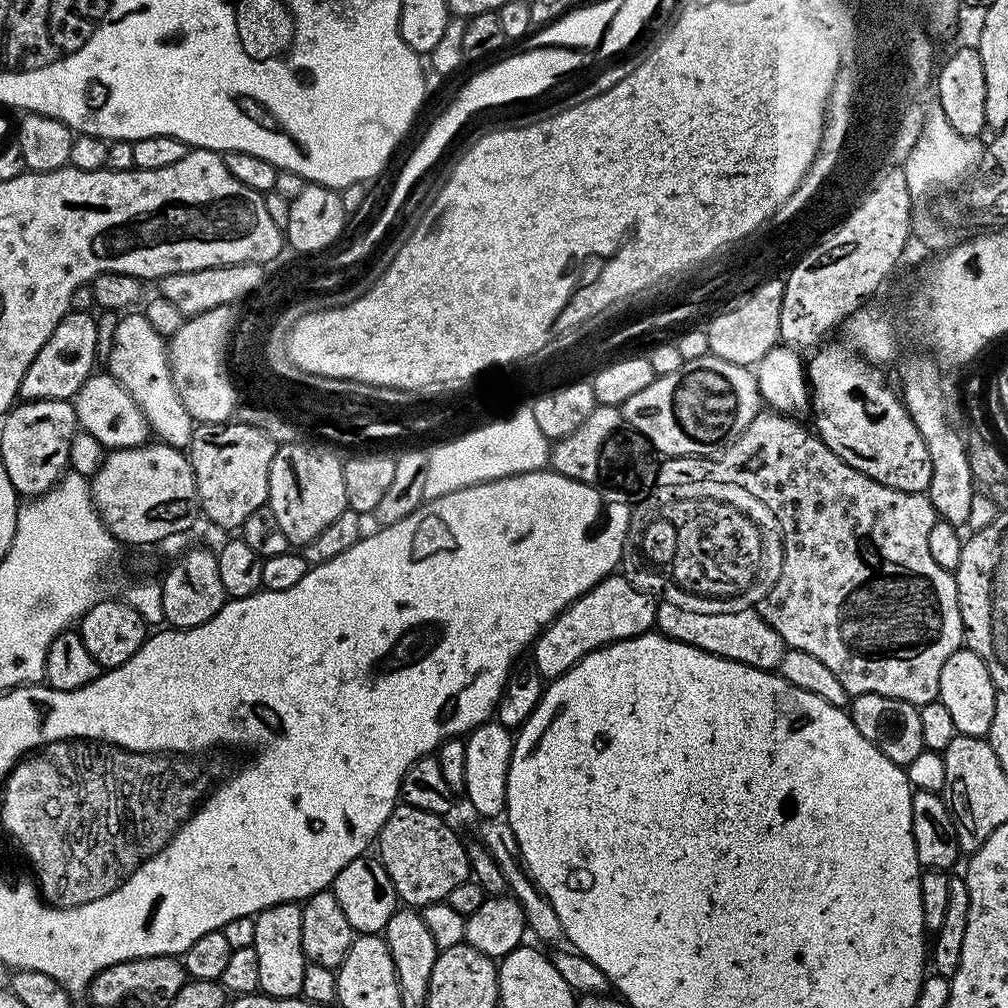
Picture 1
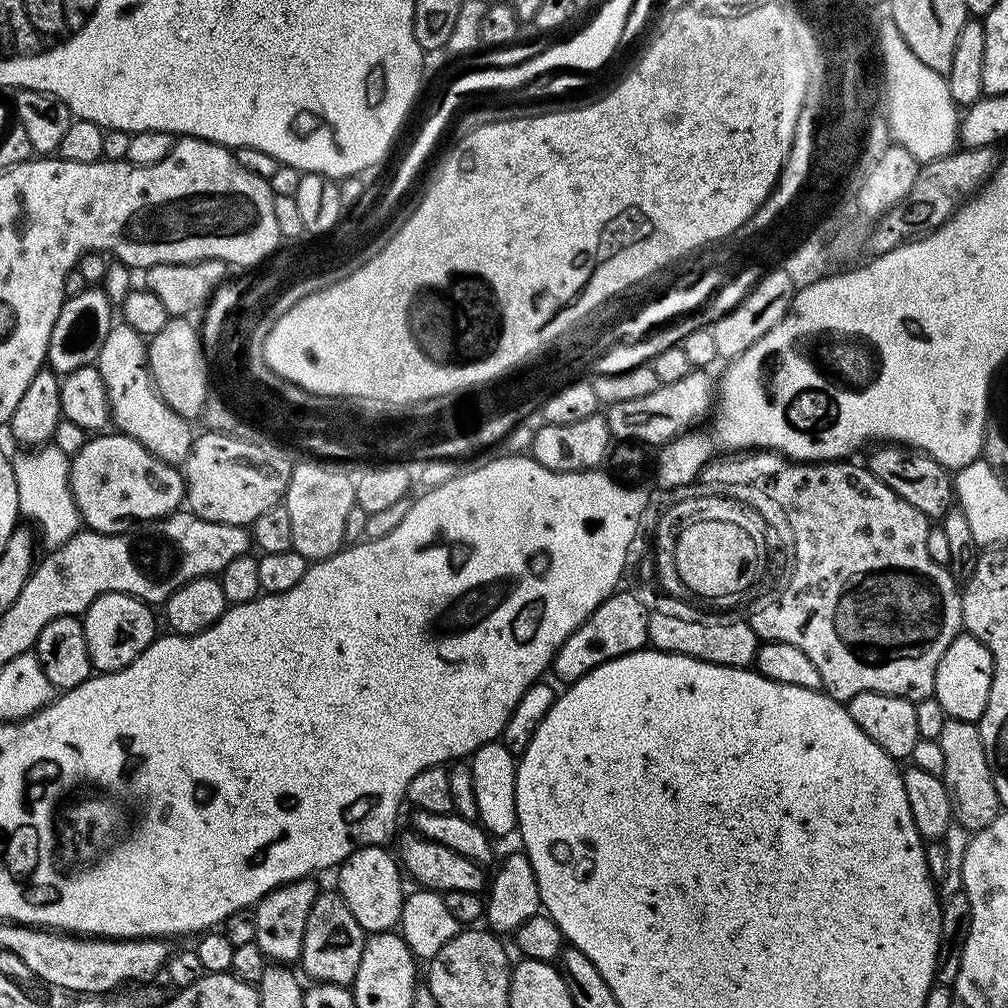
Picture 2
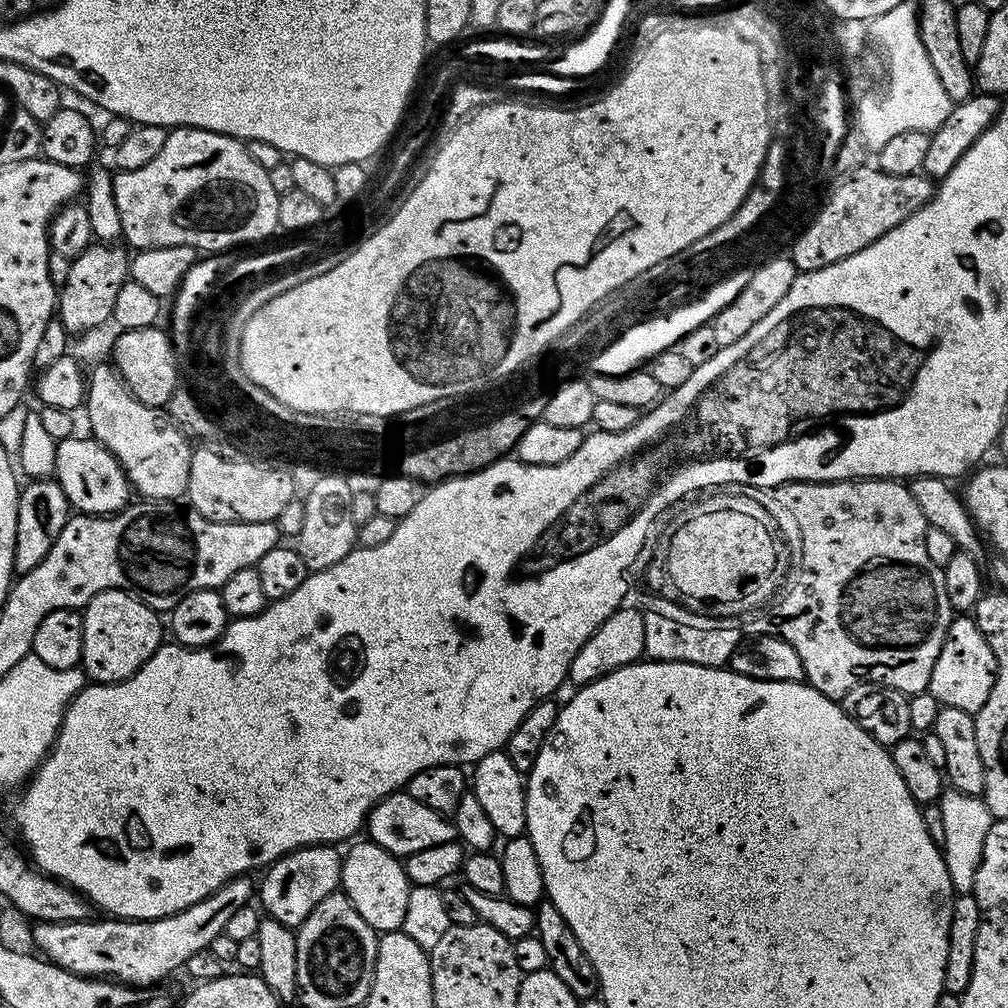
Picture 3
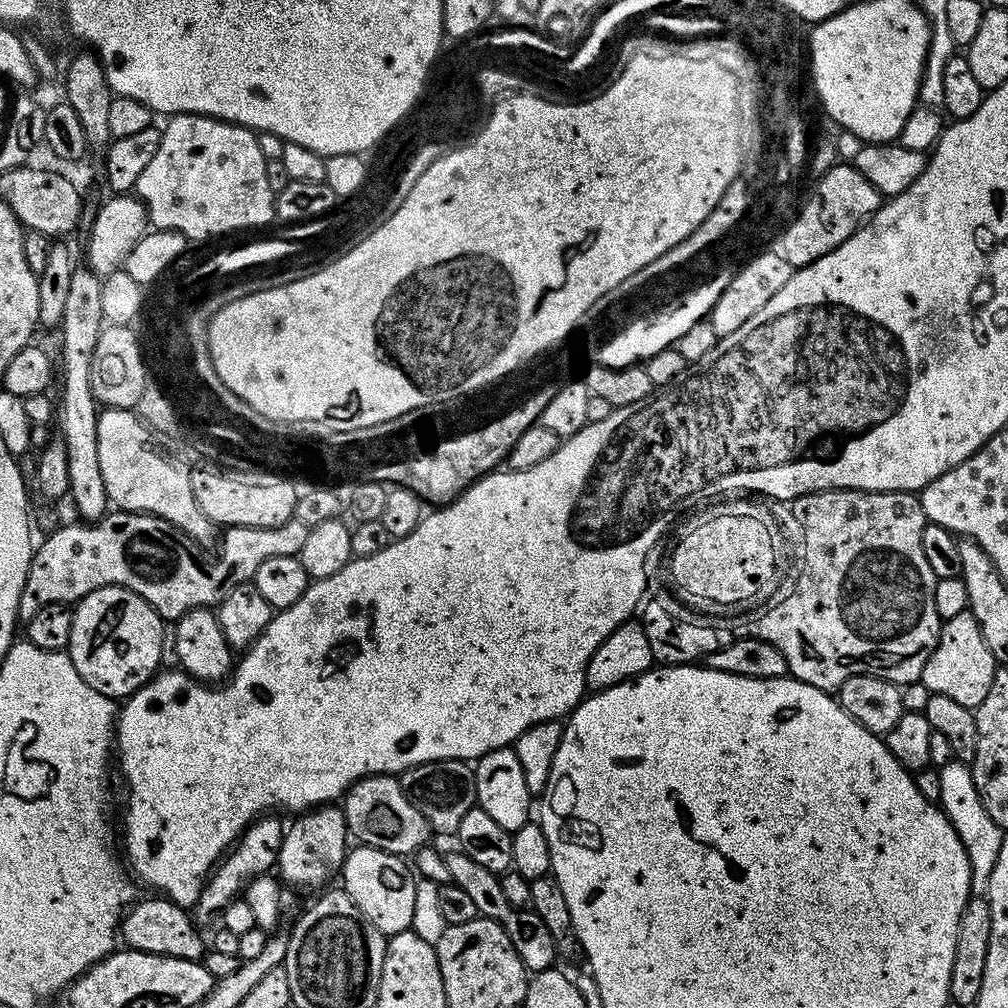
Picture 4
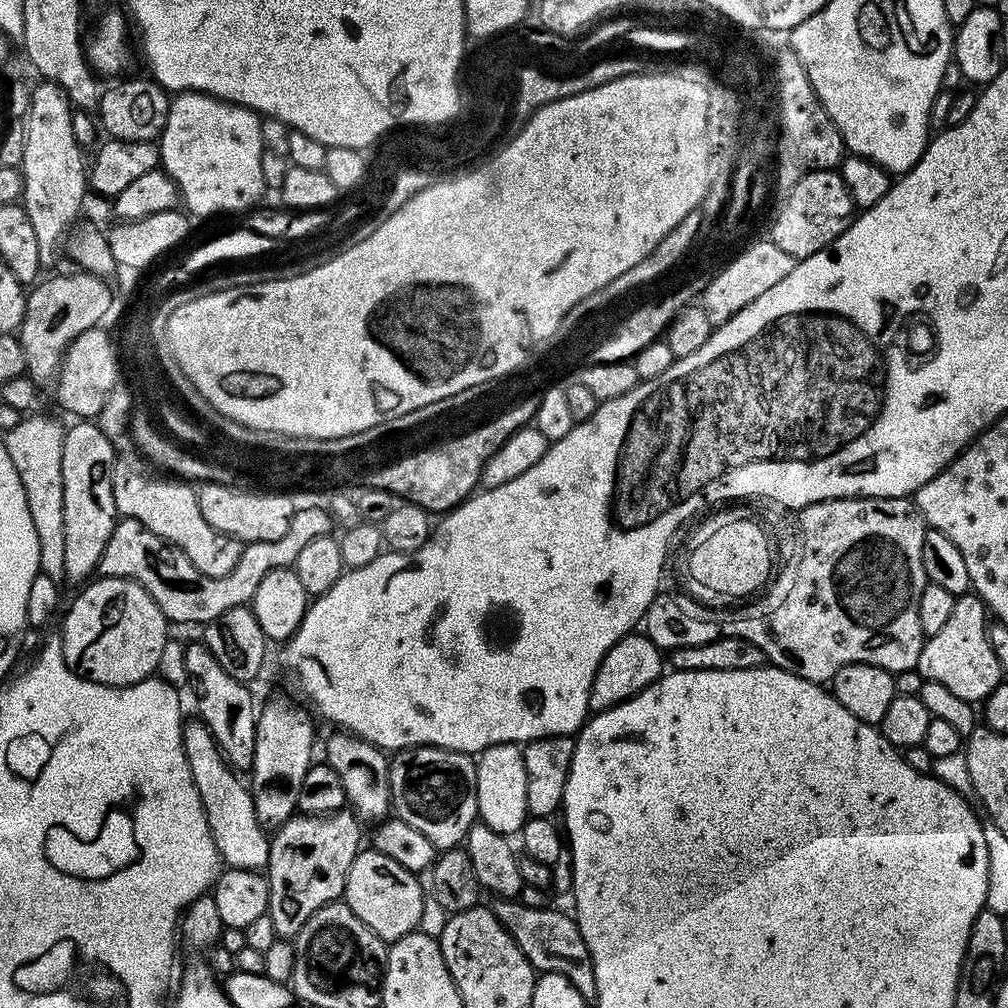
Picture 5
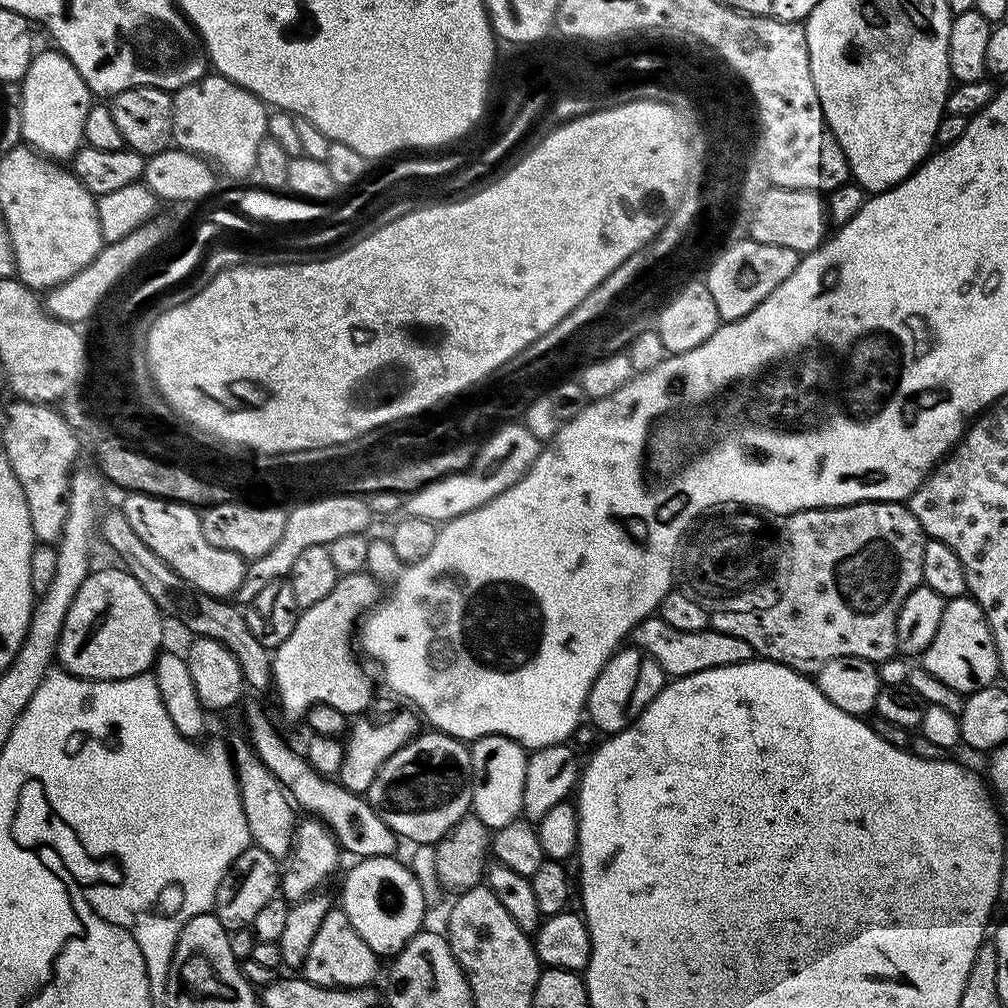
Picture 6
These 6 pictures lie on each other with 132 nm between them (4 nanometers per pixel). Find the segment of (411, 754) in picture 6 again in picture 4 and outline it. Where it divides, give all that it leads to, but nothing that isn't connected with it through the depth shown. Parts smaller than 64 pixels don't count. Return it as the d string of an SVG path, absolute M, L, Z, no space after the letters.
M435 760L399 773L398 779L406 798L426 818L431 831L455 834L466 810L477 807L476 773L471 763L463 760Z

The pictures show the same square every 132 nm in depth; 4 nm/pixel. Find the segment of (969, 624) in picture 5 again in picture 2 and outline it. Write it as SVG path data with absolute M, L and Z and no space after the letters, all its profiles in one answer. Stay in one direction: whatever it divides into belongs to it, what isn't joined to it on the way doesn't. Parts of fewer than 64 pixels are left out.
M961 634L946 646L942 662L936 671L936 690L934 699L942 706L944 713L953 720L979 722L990 702L990 686L994 674L992 652L978 638Z

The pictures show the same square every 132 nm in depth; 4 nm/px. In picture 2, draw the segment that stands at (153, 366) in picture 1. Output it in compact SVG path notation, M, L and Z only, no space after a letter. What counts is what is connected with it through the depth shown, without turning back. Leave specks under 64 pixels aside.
M113 323L110 334L106 334L106 342L102 342L94 367L102 374L102 382L106 386L110 420L115 431L136 439L162 462L183 465L194 439L193 425L161 398L160 391L152 382L152 375L148 373L148 345L135 326Z

